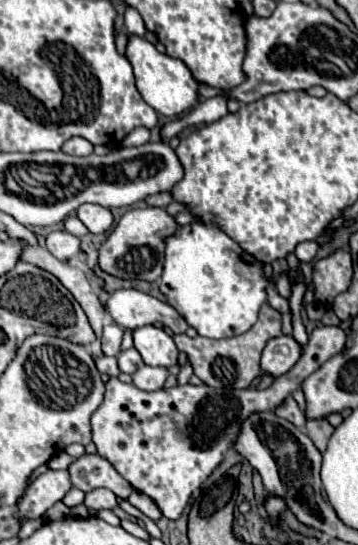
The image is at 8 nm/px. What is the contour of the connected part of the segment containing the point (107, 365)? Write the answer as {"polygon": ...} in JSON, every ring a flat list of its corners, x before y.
{"polygon":[[101,356,101,358,95,358,95,364,97,364,97,370,99,370,99,372,105,372,105,374,109,374,109,376,117,376,117,374,119,374,117,360,115,360,115,358]]}

